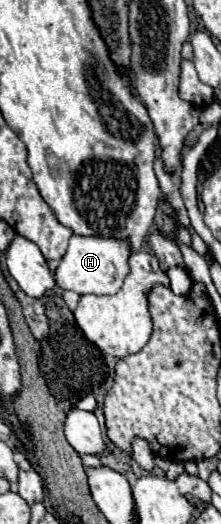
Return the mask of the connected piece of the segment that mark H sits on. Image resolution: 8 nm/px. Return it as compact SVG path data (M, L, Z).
M73 235L67 247L67 253L61 257L61 263L55 271L55 281L61 289L75 291L77 295L113 295L121 289L123 279L129 273L129 243L121 239L105 237L81 237Z

